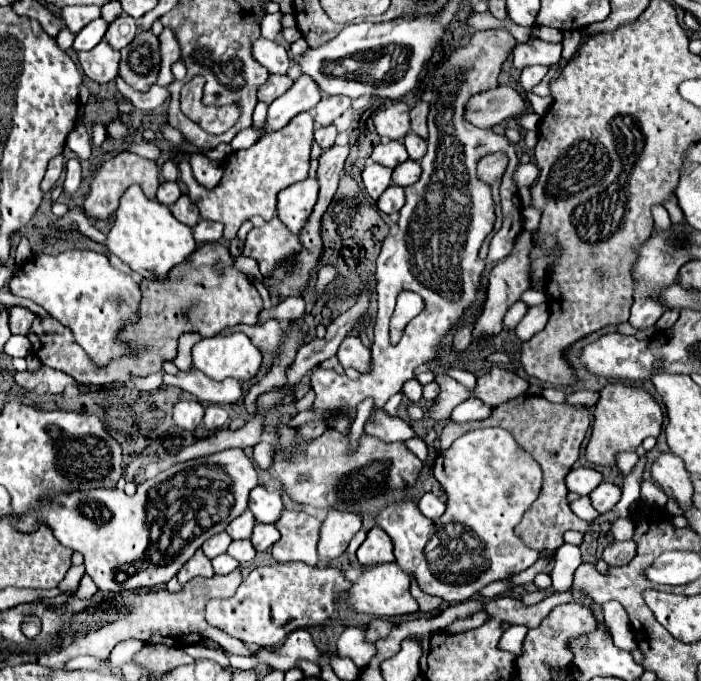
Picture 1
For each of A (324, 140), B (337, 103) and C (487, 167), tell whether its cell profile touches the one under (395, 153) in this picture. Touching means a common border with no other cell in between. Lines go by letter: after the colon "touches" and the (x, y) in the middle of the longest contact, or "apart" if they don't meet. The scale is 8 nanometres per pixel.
A: apart
B: apart
C: apart

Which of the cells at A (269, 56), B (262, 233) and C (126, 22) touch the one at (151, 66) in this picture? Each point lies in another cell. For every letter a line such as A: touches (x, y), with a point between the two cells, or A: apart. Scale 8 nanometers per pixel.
A: apart
B: apart
C: touches (130, 41)

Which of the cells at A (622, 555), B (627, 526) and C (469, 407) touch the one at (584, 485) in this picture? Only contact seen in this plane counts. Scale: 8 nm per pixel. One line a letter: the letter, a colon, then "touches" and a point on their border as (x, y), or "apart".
A: apart
B: apart
C: apart

